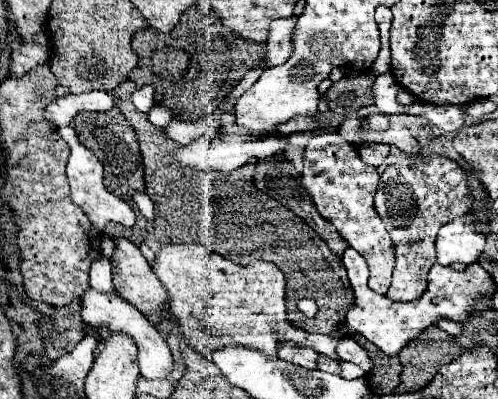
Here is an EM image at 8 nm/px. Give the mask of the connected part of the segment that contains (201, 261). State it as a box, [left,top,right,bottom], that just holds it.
[153,244,363,382]

